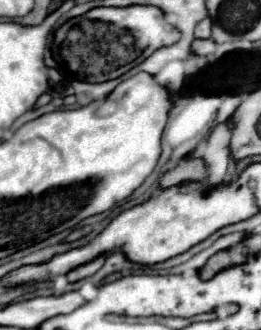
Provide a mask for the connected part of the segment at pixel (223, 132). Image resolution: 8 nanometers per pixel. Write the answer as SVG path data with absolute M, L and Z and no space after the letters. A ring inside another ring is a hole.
M226 120L222 124L218 124L208 140L204 144L198 146L198 152L200 156L204 158L206 162L206 168L208 168L208 176L206 176L206 182L210 186L216 186L224 180L226 176L226 166L228 166L228 158L230 158L230 138L232 138L232 120Z

